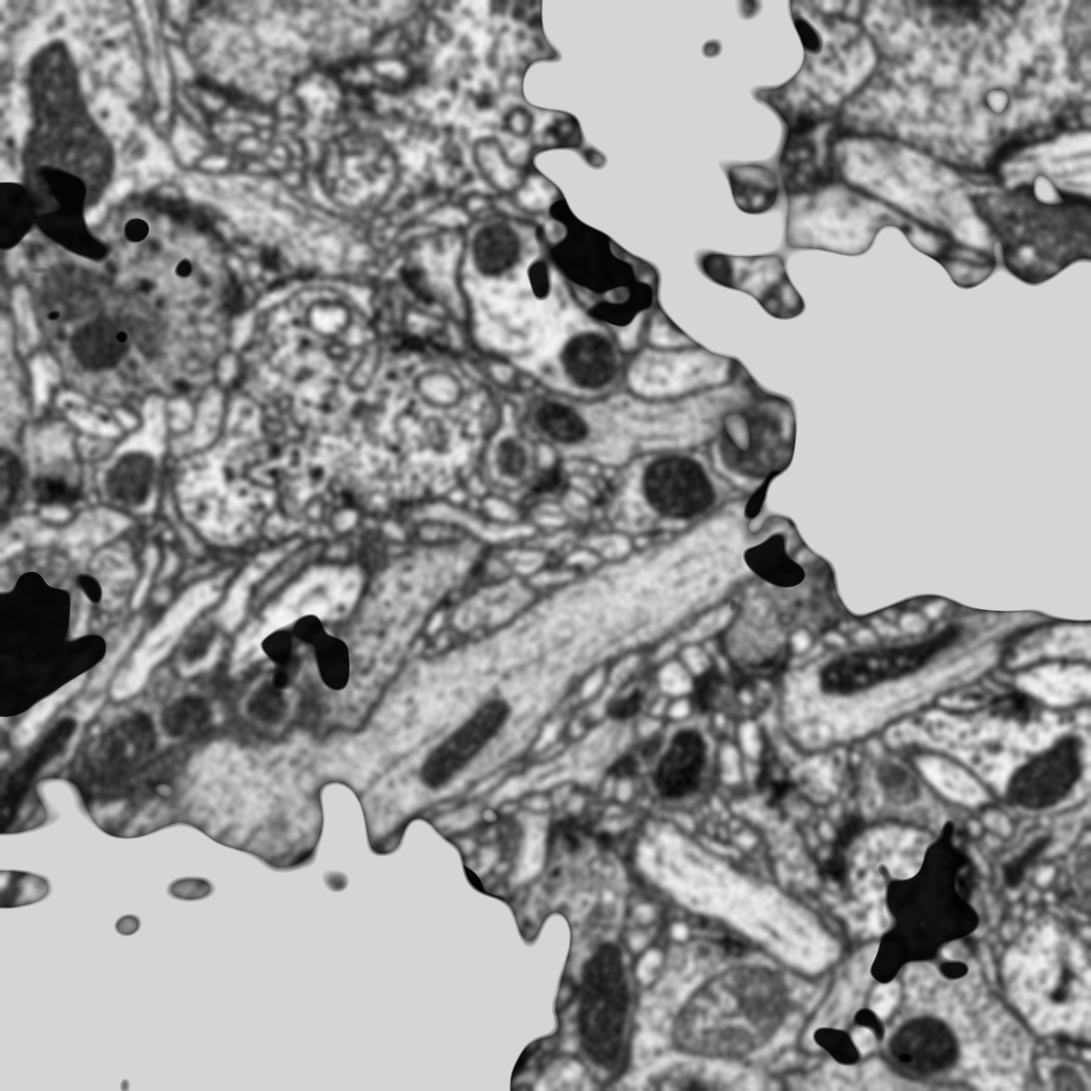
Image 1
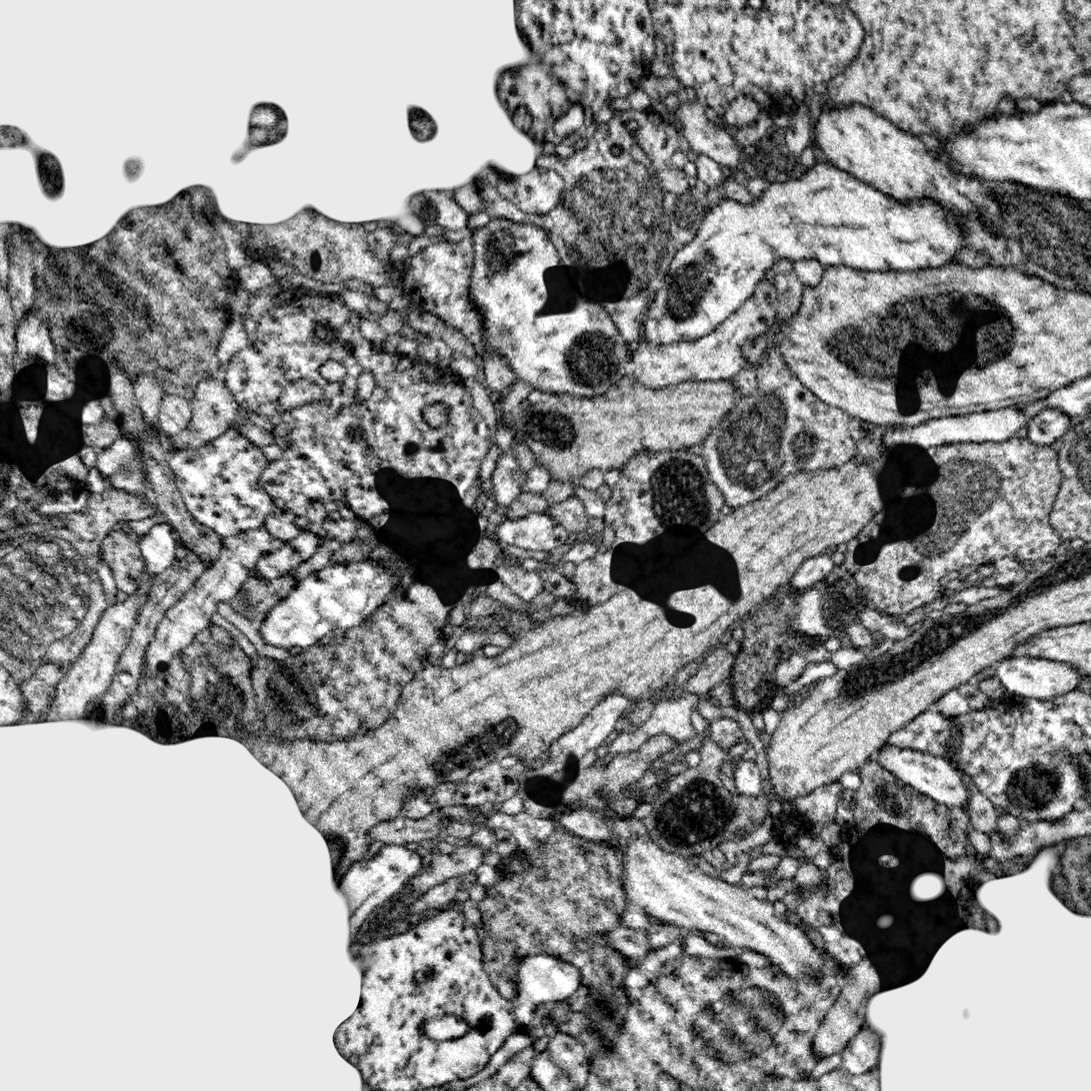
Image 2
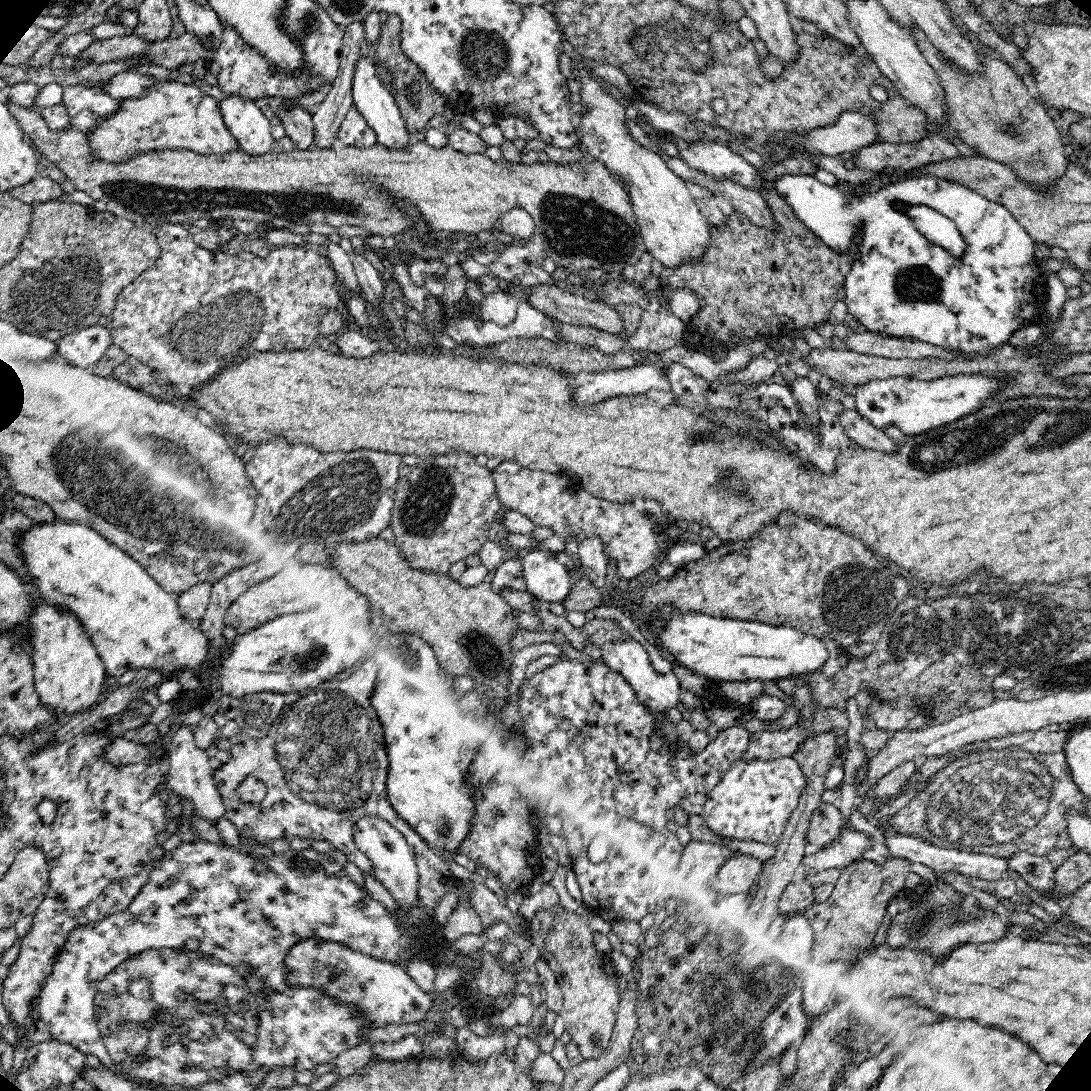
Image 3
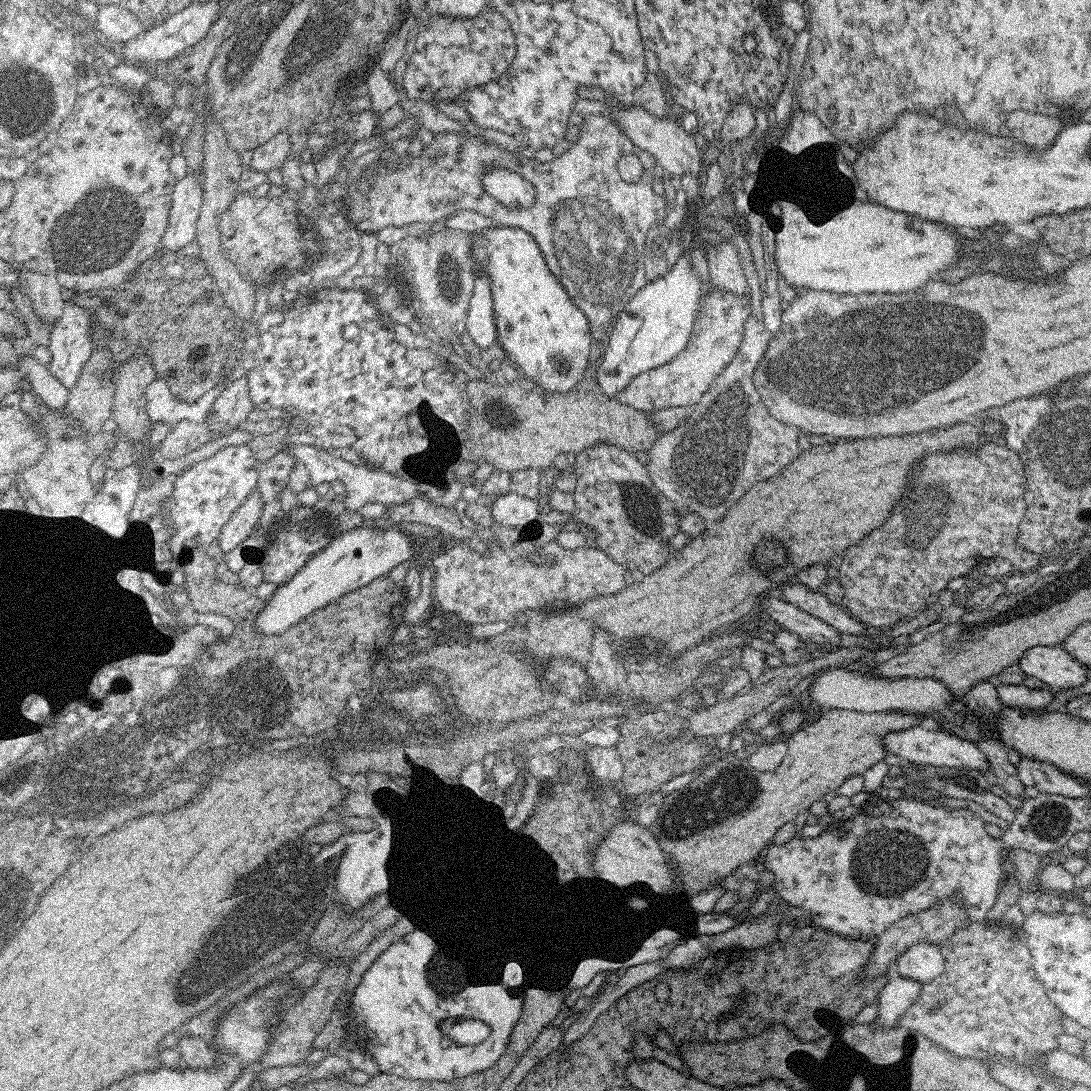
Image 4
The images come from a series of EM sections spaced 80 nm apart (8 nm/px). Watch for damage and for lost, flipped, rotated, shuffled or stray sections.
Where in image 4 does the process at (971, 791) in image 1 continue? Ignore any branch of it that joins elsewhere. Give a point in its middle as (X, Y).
(933, 749)

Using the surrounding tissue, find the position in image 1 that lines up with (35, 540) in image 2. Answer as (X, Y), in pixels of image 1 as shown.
(27, 556)

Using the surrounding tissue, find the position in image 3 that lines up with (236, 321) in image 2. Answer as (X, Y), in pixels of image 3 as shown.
(655, 925)

